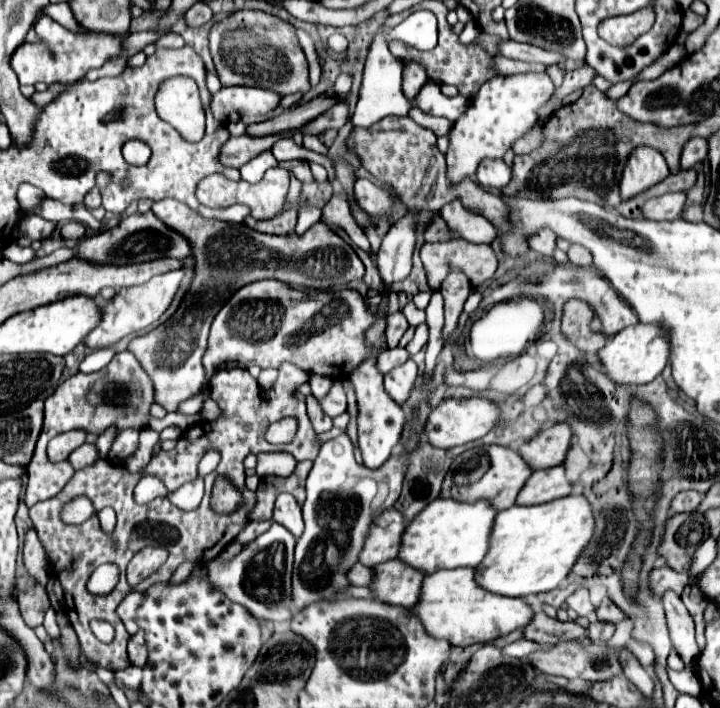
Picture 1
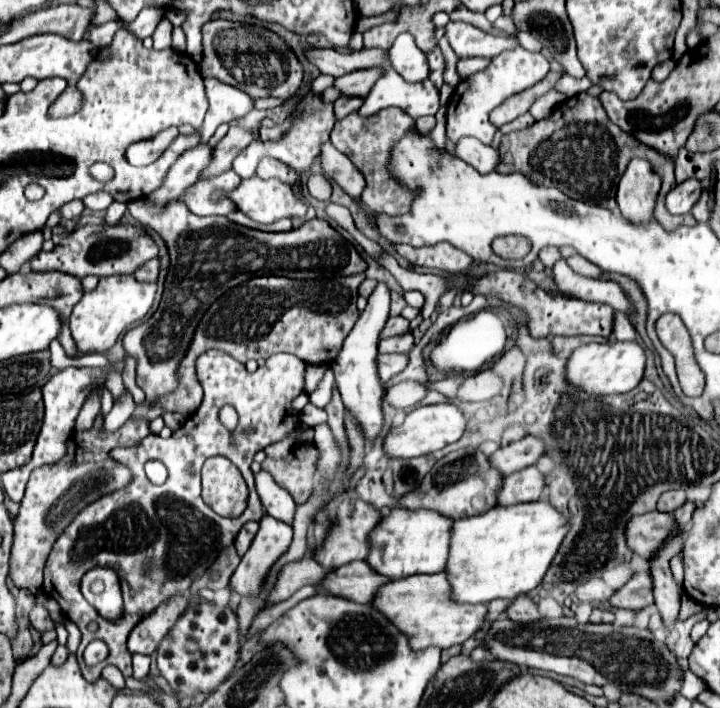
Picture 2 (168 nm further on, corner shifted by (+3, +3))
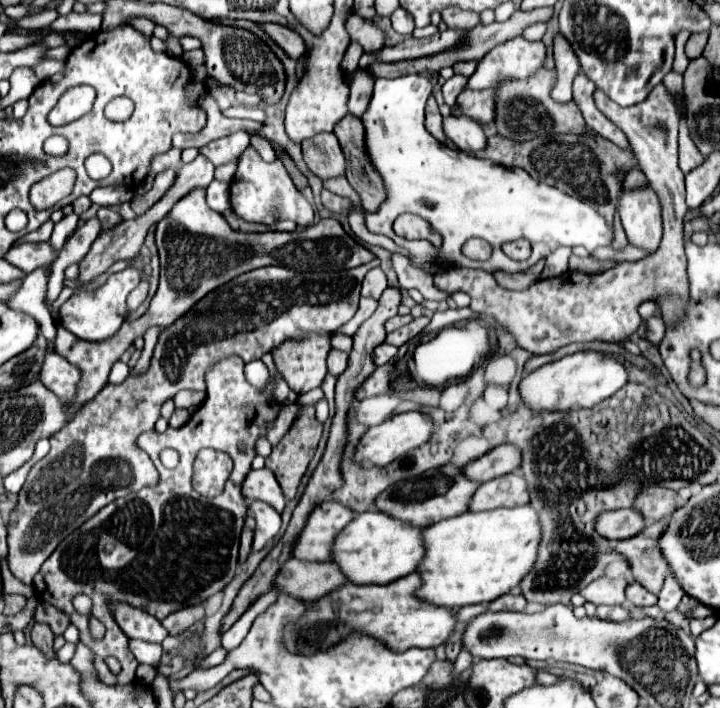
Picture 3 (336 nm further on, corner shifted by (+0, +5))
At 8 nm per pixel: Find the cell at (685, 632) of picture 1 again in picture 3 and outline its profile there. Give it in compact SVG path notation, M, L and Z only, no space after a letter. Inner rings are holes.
M649 522L637 536L627 540L615 540L613 548L619 552L633 574L633 580L653 594L659 594L667 572L663 556L659 556L659 536L663 534L665 522Z

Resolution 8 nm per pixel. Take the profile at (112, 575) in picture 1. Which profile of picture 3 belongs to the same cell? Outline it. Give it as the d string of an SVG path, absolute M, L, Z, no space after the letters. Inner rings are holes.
M113 604L113 616L119 628L127 634L127 638L139 638L147 642L163 642L167 630L161 626L157 618L151 618L147 612L133 608L129 604Z

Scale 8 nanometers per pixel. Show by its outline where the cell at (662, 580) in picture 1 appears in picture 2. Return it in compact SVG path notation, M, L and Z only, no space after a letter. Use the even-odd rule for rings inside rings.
M650 572L632 574L630 580L622 588L618 588L608 602L614 608L626 608L626 610L642 610L646 606L652 606L654 596L652 596Z

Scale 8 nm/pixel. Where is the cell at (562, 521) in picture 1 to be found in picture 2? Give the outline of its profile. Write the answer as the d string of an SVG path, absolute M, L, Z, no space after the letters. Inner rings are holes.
M526 502L514 506L496 506L486 514L456 520L452 528L452 554L448 558L446 574L452 582L452 598L466 604L486 604L496 598L514 600L520 594L528 594L542 584L548 566L560 550L570 528L570 518L558 512L550 502Z

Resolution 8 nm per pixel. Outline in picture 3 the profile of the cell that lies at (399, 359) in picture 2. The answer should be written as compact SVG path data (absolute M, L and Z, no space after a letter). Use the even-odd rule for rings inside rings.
M383 342L383 344L379 344L379 346L373 350L371 358L373 358L373 362L375 362L377 366L381 366L381 364L391 362L391 360L395 358L395 354L397 354L397 348L391 346L391 344L387 344L387 342Z

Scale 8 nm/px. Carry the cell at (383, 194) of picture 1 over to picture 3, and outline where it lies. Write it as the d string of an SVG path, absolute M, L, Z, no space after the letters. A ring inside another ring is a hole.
M333 132L315 134L313 138L303 140L303 160L321 180L345 174L345 158Z

